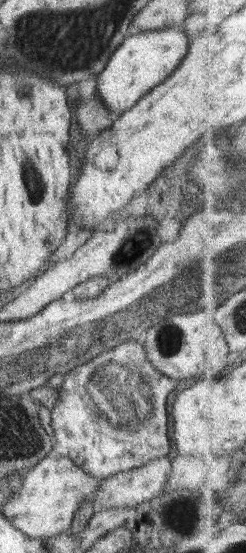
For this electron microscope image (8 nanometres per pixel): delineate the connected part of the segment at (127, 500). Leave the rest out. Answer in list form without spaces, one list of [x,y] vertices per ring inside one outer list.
[[[163,456],[131,471],[101,478],[93,499],[95,509],[132,507],[164,495],[174,462],[176,460]]]

